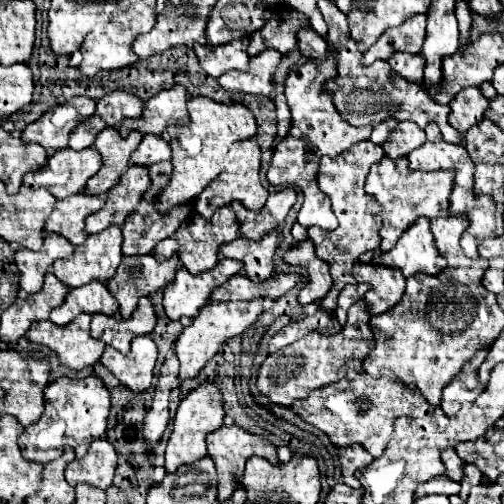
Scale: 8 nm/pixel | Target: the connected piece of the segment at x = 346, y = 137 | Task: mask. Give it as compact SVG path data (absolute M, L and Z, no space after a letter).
M327 46L327 58L325 60L309 60L305 66L293 68L289 72L289 76L285 80L285 96L287 96L287 104L289 104L291 116L293 116L291 130L277 144L277 148L273 152L271 166L267 170L267 180L269 180L271 186L293 186L293 188L299 188L303 192L305 200L303 200L303 206L299 210L297 222L303 228L319 226L325 232L331 232L331 230L337 228L337 218L331 210L329 198L317 186L319 162L321 162L323 156L337 158L341 152L349 150L349 146L353 146L355 142L369 140L371 130L373 130L369 124L355 128L355 126L343 122L341 114L333 106L333 96L323 92L325 82L329 78L333 78L333 74L337 72L335 54L337 54L337 48Z

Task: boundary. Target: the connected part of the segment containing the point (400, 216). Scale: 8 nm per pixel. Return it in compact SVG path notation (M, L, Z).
M383 158L381 162L371 166L367 176L365 190L381 204L383 228L381 228L381 250L389 252L401 234L421 216L433 220L437 216L449 216L449 196L453 190L453 172L437 170L437 172L421 172L409 170L407 158Z

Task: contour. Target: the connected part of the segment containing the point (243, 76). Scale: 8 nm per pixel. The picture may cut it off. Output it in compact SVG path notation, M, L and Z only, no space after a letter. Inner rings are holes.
M265 50L249 60L247 72L227 72L219 84L227 92L245 92L257 96L271 96L271 80L281 62L281 52Z

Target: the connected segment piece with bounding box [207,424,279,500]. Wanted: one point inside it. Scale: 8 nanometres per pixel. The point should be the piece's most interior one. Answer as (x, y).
(229, 448)

